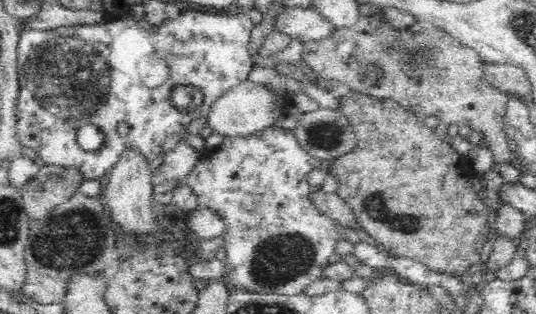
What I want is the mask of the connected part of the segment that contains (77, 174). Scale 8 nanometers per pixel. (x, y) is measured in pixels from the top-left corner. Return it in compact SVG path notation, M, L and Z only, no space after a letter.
M44 165L37 176L20 189L29 218L43 218L55 206L67 202L83 180L83 174L77 167Z

